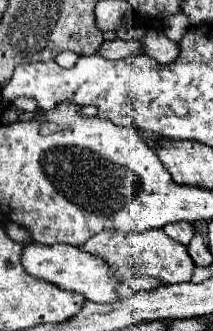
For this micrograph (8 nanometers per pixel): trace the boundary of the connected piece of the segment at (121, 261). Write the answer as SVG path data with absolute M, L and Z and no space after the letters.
M107 229L107 231L101 231L95 237L91 237L79 249L89 251L91 255L101 255L101 259L105 259L109 267L113 267L113 275L123 281L127 281L135 275L149 275L165 285L171 285L171 283L191 281L193 267L195 267L193 259L187 253L187 247L173 241L169 235L165 235L163 229L153 229L153 231L139 233L139 235L117 233L115 229Z

